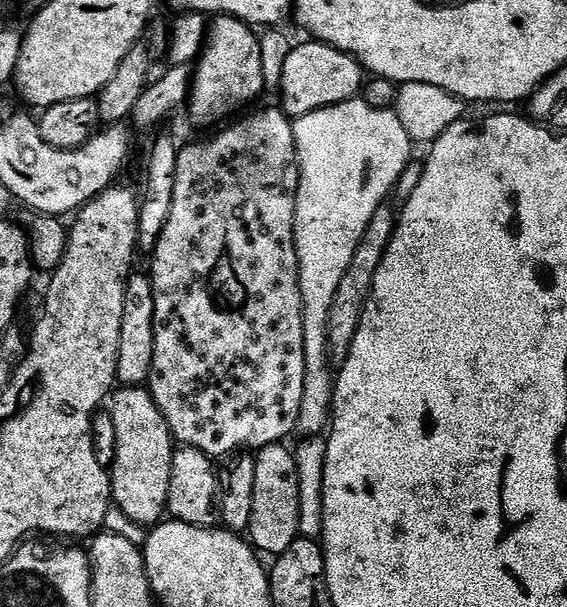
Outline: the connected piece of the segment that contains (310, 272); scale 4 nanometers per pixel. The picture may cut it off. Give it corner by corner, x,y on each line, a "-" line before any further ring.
353,99
343,101
337,105
331,105
325,109
319,109
313,113
307,113
305,117
295,118
292,122
292,130
294,131
294,139
296,140
296,154
300,160
300,186
296,192
296,254
298,255
298,267
300,268
300,290
302,291
302,339
306,346
306,376
303,380
302,404
295,424
293,436
298,439
305,439
300,446
295,446
296,462
298,463
298,487
300,488
300,536
319,538
324,532
324,512
322,511
322,495
324,494
324,460
326,459
326,451
328,450
327,440
321,435
325,432
330,421
330,410
332,402
332,391
334,381
332,371
329,371
330,358
326,352
328,340
326,339
326,319
330,319
330,303
334,303
334,291
338,291
338,283
342,280
342,275
346,275
346,267
350,267
350,259
354,259
354,251
358,247
358,243
362,239
362,235
366,231
366,227
370,223
370,218
374,216
374,211
378,211
385,204
384,199
389,198
399,176
407,167
408,162
414,157
414,143
406,135
406,127
402,127
402,123
398,119
398,115
391,109
375,109
365,103
363,99

